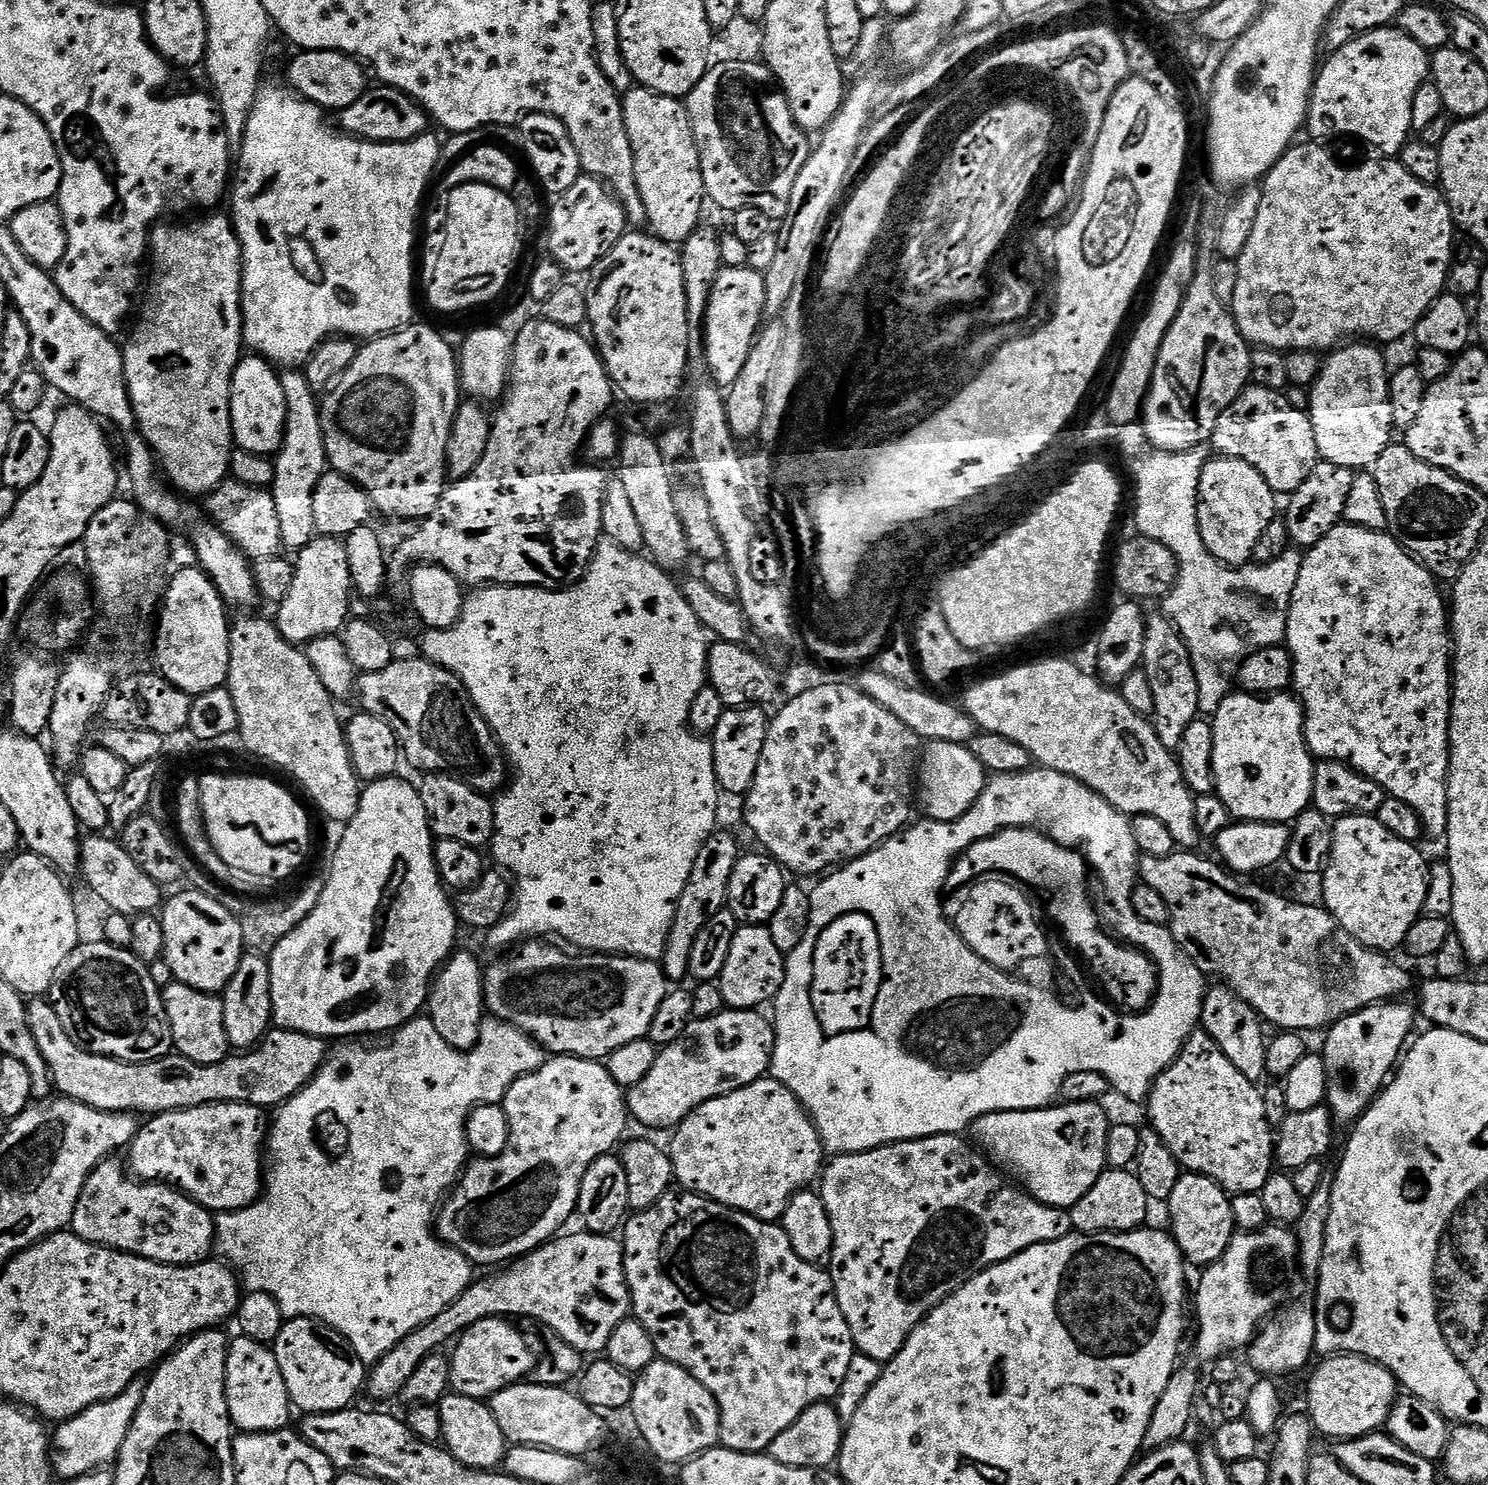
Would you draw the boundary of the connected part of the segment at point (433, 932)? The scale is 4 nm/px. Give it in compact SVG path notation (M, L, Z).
M389 778L386 780L373 780L360 793L360 805L352 820L347 821L344 837L340 840L340 845L336 848L336 853L332 856L332 869L324 880L322 898L310 910L310 914L278 946L270 953L270 986L272 987L272 1018L276 1028L285 1028L291 1032L301 1032L311 1036L329 1038L328 1036L364 1036L367 1032L388 1032L400 1028L408 1021L417 1019L421 1015L420 1007L428 1000L427 1019L434 1022L434 1030L438 1030L441 1040L445 1040L452 1048L457 1048L459 1052L466 1052L469 1048L480 1041L480 1027L484 1025L486 1019L486 1009L484 1007L484 968L468 952L460 952L457 956L452 956L444 964L444 969L436 976L436 981L432 984L432 993L428 996L428 983L432 980L432 975L440 968L440 963L452 952L452 947L456 944L456 909L450 899L449 889L445 888L440 880L440 875L436 869L436 850L434 847L434 837L432 828L428 825L426 818L426 806L422 806L420 789L415 783L407 784L401 778Z

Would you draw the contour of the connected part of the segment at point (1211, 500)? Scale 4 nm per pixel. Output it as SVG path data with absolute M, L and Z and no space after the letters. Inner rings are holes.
M1228 456L1209 459L1204 465L1196 491L1198 530L1202 534L1202 542L1206 542L1208 553L1229 568L1247 565L1252 560L1254 546L1258 546L1258 538L1262 538L1262 530L1277 519L1276 500L1277 493L1270 490L1254 466Z

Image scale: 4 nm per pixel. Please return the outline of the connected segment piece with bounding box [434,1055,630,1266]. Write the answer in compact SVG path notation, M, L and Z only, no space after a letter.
M553 1055L551 1058L545 1059L544 1065L538 1070L534 1070L530 1074L526 1074L522 1078L515 1080L510 1086L508 1093L504 1096L502 1107L506 1110L506 1118L510 1122L510 1138L506 1142L502 1154L473 1159L465 1167L464 1171L460 1173L460 1178L456 1181L456 1187L452 1189L450 1195L443 1201L442 1207L439 1209L434 1221L436 1235L451 1248L459 1250L466 1259L472 1261L473 1265L476 1266L480 1266L480 1264L500 1263L500 1265L503 1265L505 1262L515 1261L517 1258L527 1256L535 1248L539 1248L540 1245L547 1244L549 1240L553 1239L563 1229L560 1227L571 1216L573 1219L574 1213L576 1212L578 1194L582 1186L582 1178L586 1174L586 1170L590 1170L590 1162L594 1162L600 1156L609 1155L615 1149L612 1147L616 1143L619 1145L625 1139L624 1127L630 1124L625 1089L619 1088L614 1082L614 1078L610 1078L607 1063L598 1060L584 1060L581 1056Z

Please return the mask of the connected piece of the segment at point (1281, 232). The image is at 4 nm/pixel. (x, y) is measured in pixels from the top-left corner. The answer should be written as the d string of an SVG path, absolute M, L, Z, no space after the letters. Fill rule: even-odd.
M1293 143L1284 157L1264 177L1260 188L1261 205L1258 206L1254 228L1246 241L1245 249L1235 259L1238 283L1234 286L1234 298L1230 302L1230 311L1232 317L1236 319L1238 330L1244 335L1249 345L1257 348L1277 348L1279 352L1285 354L1291 351L1320 354L1323 353L1323 348L1335 349L1337 345L1349 338L1363 338L1365 341L1385 346L1384 344L1392 344L1403 336L1411 337L1416 331L1418 322L1426 314L1426 310L1430 310L1433 302L1446 292L1448 271L1454 251L1454 243L1452 244L1454 225L1448 199L1439 187L1418 182L1418 178L1414 178L1414 174L1409 174L1400 164L1399 159L1380 158L1377 159L1377 164L1360 164L1357 168L1343 168L1320 145L1323 143L1300 143Z

